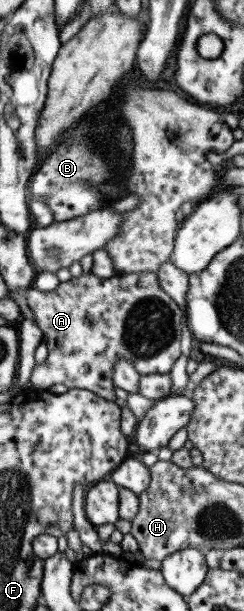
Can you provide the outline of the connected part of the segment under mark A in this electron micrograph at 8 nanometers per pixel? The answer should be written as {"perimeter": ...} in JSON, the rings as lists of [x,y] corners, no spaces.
{"perimeter":[[[154,272],[117,274],[109,278],[99,278],[91,273],[82,273],[60,282],[51,292],[39,292],[34,288],[26,290],[27,306],[33,313],[33,321],[43,333],[42,342],[47,348],[43,363],[34,365],[30,372],[31,386],[47,391],[53,384],[63,384],[68,389],[83,389],[107,401],[115,400],[114,384],[108,370],[119,356],[126,358],[138,375],[165,374],[181,354],[180,325],[183,313],[158,283]]]}

